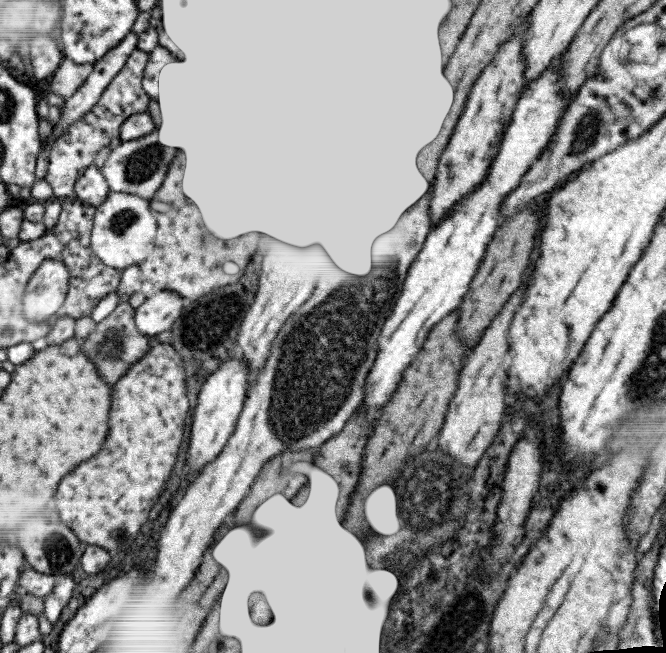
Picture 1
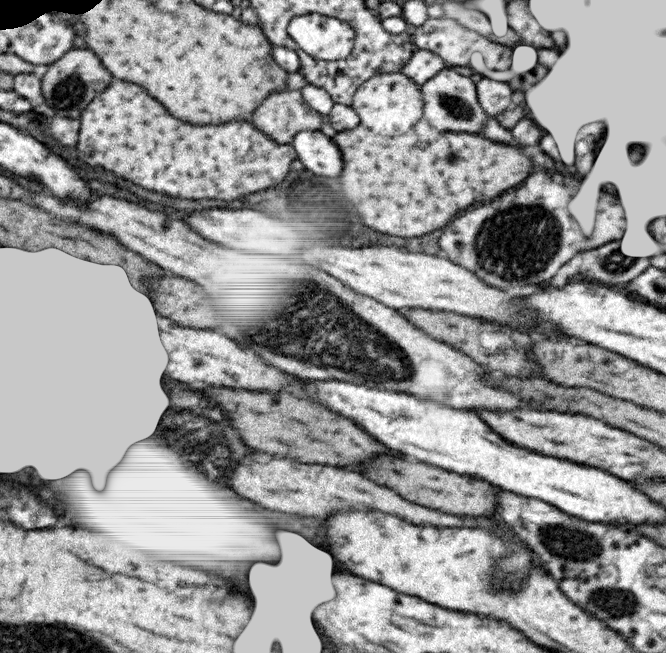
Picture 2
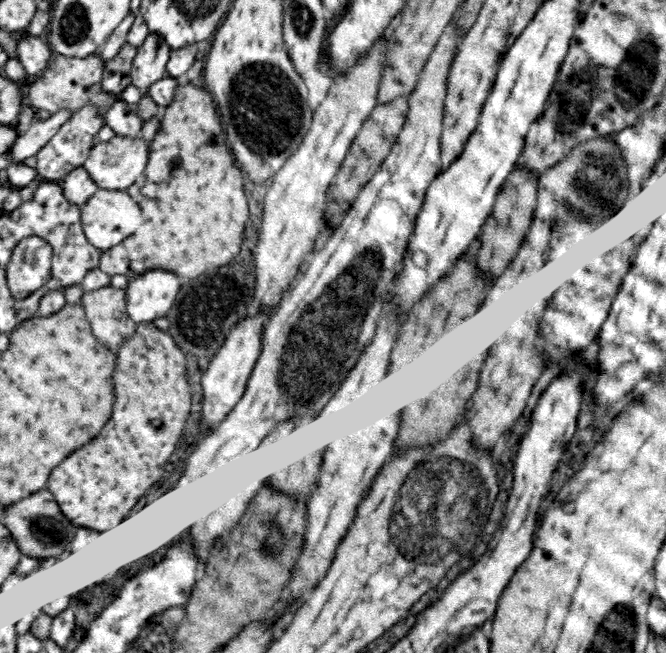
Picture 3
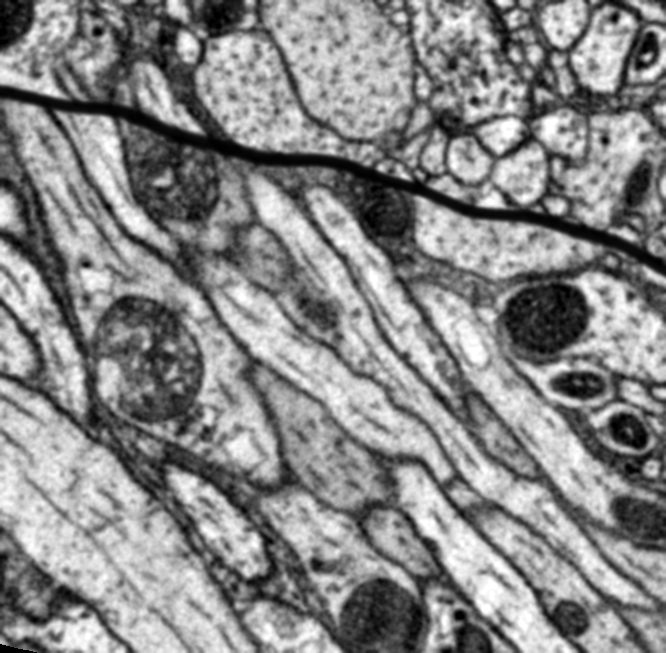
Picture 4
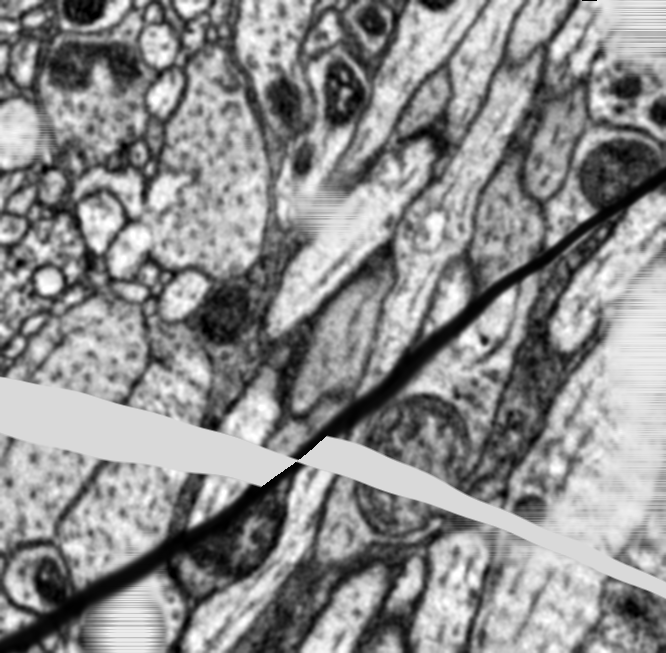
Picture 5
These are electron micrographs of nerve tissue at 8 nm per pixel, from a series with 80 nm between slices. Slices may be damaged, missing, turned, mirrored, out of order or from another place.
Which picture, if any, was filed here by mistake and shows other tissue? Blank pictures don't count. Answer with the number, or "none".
none

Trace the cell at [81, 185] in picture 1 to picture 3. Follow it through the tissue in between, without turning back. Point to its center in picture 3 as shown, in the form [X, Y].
[80, 186]

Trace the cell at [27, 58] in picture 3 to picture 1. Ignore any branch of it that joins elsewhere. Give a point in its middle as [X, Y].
[47, 57]

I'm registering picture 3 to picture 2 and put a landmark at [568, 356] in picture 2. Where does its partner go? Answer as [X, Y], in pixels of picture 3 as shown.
[388, 79]

